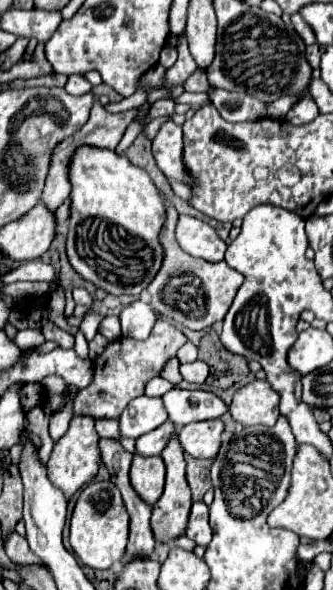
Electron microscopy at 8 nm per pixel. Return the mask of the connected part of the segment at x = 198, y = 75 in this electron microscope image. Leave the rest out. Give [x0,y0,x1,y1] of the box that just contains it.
[183,69,210,92]

